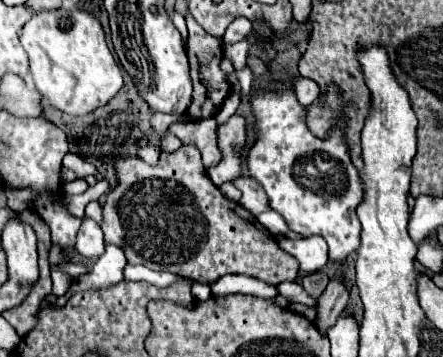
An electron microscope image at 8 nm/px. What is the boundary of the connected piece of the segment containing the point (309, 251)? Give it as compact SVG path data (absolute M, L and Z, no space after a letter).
M309 236L309 238L299 238L299 240L289 240L283 238L279 240L281 248L295 256L299 260L299 272L309 274L317 272L327 264L328 246L321 236Z

